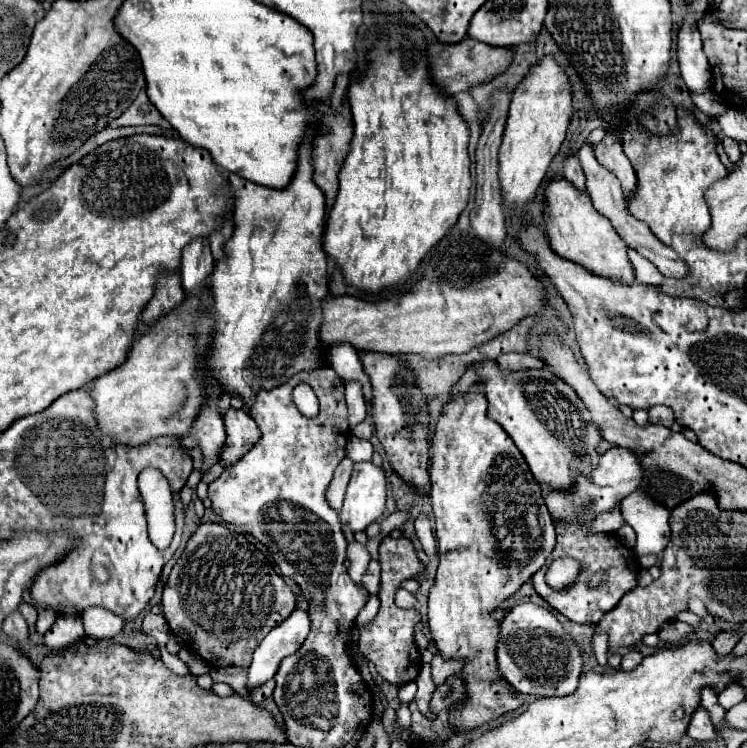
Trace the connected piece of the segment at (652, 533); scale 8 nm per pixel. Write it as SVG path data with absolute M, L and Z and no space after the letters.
M640 491L630 493L620 503L620 511L624 521L636 531L636 555L660 555L668 543L666 533L670 533L670 511L654 501L648 501L648 497Z

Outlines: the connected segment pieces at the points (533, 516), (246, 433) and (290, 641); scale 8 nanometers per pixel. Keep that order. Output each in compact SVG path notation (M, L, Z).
M472 385L462 397L452 397L442 409L436 433L432 439L430 463L430 499L436 517L436 539L440 565L436 583L428 599L428 627L438 651L444 657L464 657L468 663L462 669L468 699L464 707L450 711L450 723L456 731L470 731L490 719L496 719L522 705L518 693L500 677L496 667L496 641L498 621L490 619L490 611L498 609L504 599L514 595L548 559L556 545L554 521L544 505L542 485L530 473L522 453L516 449L508 433L486 415L486 397L482 385Z
M234 407L224 413L224 425L226 443L222 447L220 461L228 467L234 465L260 439L260 429L244 409Z
M296 609L286 621L282 621L282 625L272 629L252 655L246 689L254 691L262 687L266 681L270 681L276 675L280 661L296 653L304 643L304 639L308 637L308 633L310 633L310 619L308 613L302 609Z

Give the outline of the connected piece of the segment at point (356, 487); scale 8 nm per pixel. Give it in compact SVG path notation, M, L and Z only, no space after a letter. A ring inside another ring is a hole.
M370 461L354 463L342 511L338 513L340 525L350 527L352 533L366 531L384 513L386 503L386 477L384 471Z

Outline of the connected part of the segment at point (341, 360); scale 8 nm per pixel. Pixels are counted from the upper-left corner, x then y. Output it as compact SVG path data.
M340 345L336 349L330 349L330 353L332 353L332 367L336 369L338 377L342 377L344 381L358 381L362 385L366 403L372 403L370 377L364 373L364 367L356 349L350 349L350 345Z

